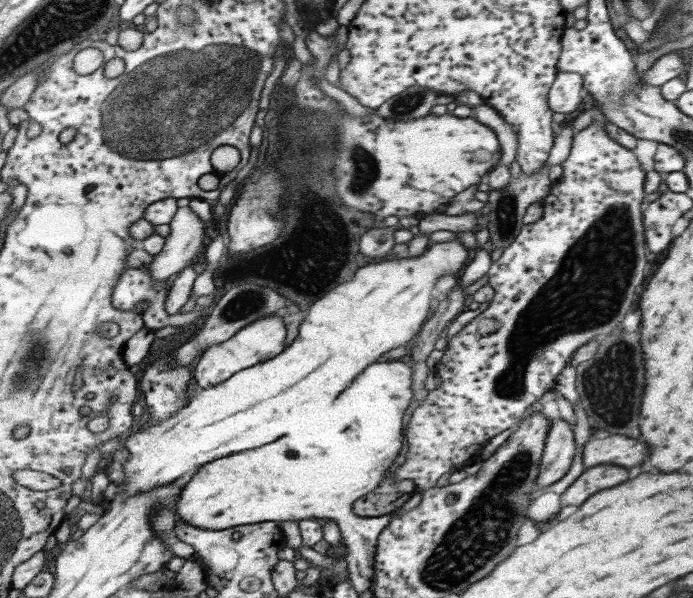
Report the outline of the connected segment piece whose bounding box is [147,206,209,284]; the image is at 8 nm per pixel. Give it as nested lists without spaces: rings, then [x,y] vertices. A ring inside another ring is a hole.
[[[179,207],[174,220],[170,222],[170,234],[166,238],[164,250],[153,259],[152,265],[147,269],[151,271],[155,284],[165,282],[169,276],[179,274],[187,266],[195,266],[197,258],[203,255],[208,246],[207,230],[205,230],[205,221],[201,220],[199,213],[196,213],[191,207]]]

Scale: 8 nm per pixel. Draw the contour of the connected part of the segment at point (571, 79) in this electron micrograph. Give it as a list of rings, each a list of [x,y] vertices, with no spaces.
[[[559,72],[550,90],[550,105],[555,112],[566,115],[575,110],[580,112],[587,106],[583,75],[576,72]]]

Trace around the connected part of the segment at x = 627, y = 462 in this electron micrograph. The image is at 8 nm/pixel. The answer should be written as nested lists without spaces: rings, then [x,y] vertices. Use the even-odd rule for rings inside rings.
[[[609,436],[594,439],[590,437],[583,445],[583,468],[600,464],[619,464],[619,466],[639,466],[649,452],[649,446],[627,436]]]

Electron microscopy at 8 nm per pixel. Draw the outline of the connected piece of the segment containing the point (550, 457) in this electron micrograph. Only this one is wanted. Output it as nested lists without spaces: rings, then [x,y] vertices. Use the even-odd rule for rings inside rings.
[[[559,417],[550,421],[550,434],[546,440],[538,478],[540,488],[559,482],[571,470],[573,458],[577,456],[577,442],[571,423]]]

